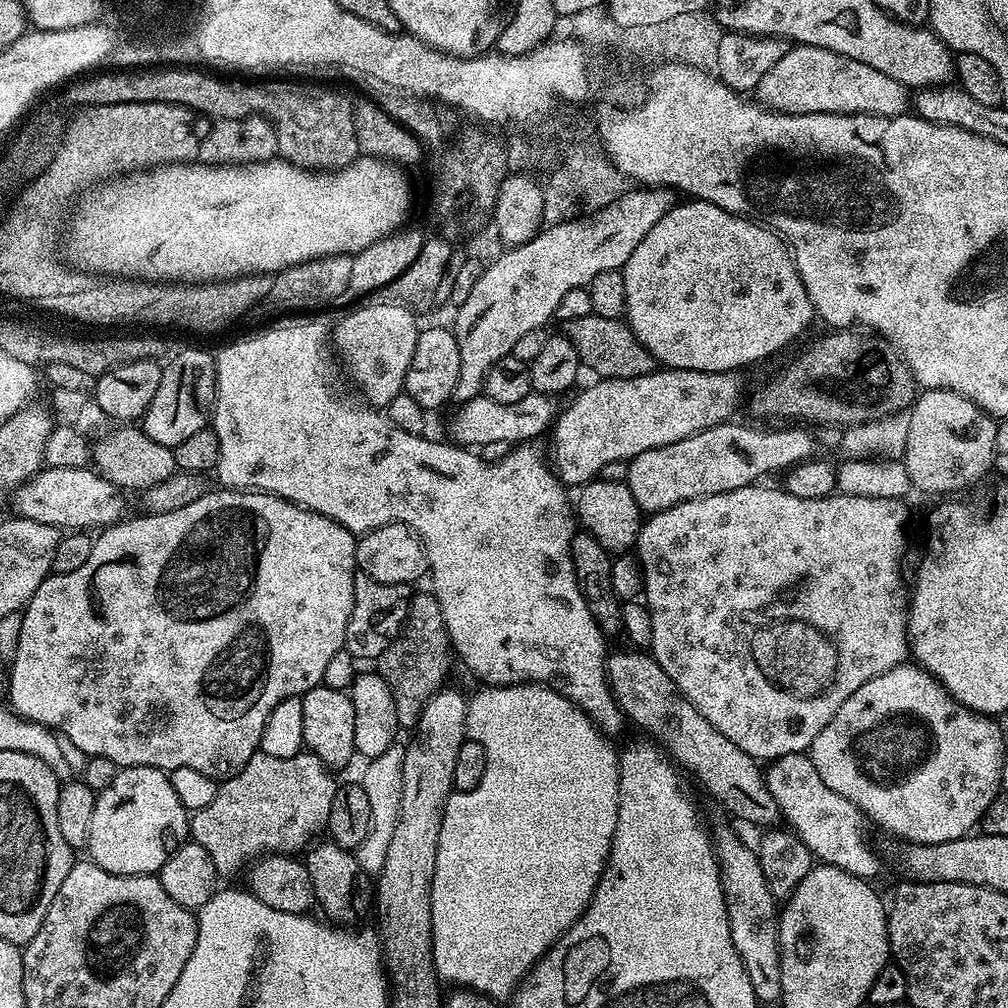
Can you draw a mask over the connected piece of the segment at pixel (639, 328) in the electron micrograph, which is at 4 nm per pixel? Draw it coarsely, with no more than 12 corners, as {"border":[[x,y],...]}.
{"border":[[677,203],[622,269],[624,316],[665,368],[783,353],[736,298],[757,221]]}

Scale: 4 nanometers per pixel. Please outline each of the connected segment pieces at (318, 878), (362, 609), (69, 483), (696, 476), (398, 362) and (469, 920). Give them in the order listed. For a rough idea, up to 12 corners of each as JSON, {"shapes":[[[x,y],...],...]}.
{"shapes":[[[331,842],[306,852],[318,908],[352,926],[374,908],[355,851]],[[357,571],[343,651],[379,661],[404,627],[409,585]],[[88,466],[20,484],[17,517],[61,530],[121,519],[118,489]],[[736,423],[627,461],[641,513],[755,485],[813,455]],[[368,302],[336,348],[373,409],[404,391],[417,317]],[[539,682],[484,686],[444,807],[441,981],[507,1001],[588,908],[620,761]]]}

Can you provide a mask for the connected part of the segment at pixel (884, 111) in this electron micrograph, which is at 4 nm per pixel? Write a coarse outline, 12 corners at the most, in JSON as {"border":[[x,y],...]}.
{"border":[[796,44],[754,90],[765,109],[891,118],[910,89]]}

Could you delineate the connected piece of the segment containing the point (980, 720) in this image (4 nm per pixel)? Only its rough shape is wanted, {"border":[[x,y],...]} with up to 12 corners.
{"border":[[912,662],[822,726],[814,770],[913,844],[969,835],[1004,732]]}

